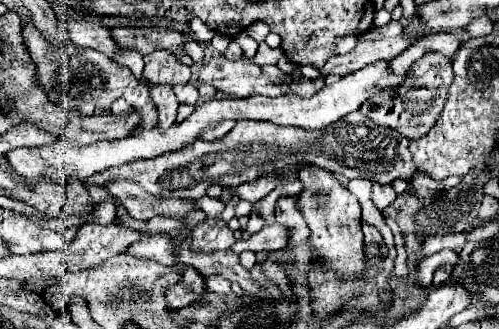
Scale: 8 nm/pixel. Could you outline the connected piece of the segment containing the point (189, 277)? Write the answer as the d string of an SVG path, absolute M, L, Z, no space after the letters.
M185 265L183 279L165 293L165 301L173 311L177 311L177 309L201 303L205 291L207 291L207 285L205 285L203 275L199 271L195 271L193 267Z

